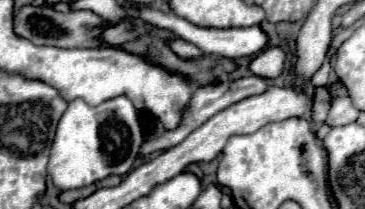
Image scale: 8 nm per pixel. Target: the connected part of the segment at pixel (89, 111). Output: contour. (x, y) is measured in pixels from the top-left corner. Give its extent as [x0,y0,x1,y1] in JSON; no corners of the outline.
[47,96,145,190]

